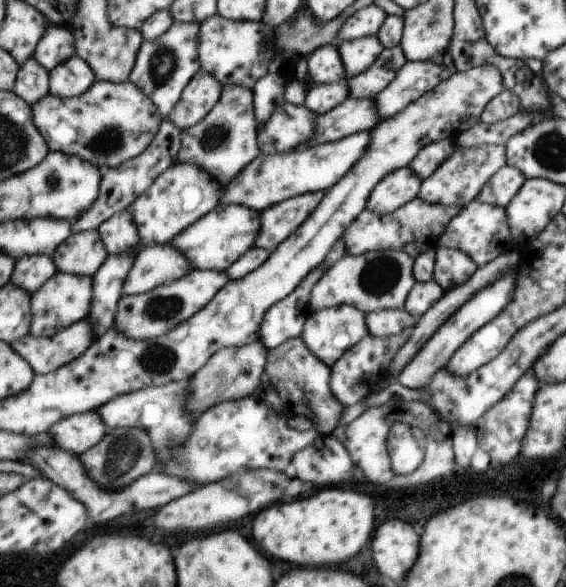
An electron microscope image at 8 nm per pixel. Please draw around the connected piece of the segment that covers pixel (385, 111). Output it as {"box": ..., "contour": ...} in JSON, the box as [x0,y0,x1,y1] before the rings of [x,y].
{"box":[374,49,456,121],"contour":[[[447,49],[422,62],[407,61],[395,80],[374,97],[380,121],[394,117],[411,102],[434,89],[439,82],[446,81],[456,71],[455,63],[452,62]]]}

